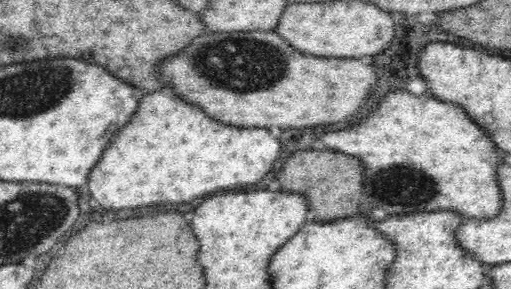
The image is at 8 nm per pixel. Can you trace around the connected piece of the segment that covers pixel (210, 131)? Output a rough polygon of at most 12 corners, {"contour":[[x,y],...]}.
{"contour":[[144,95],[87,181],[106,209],[258,183],[282,141]]}

